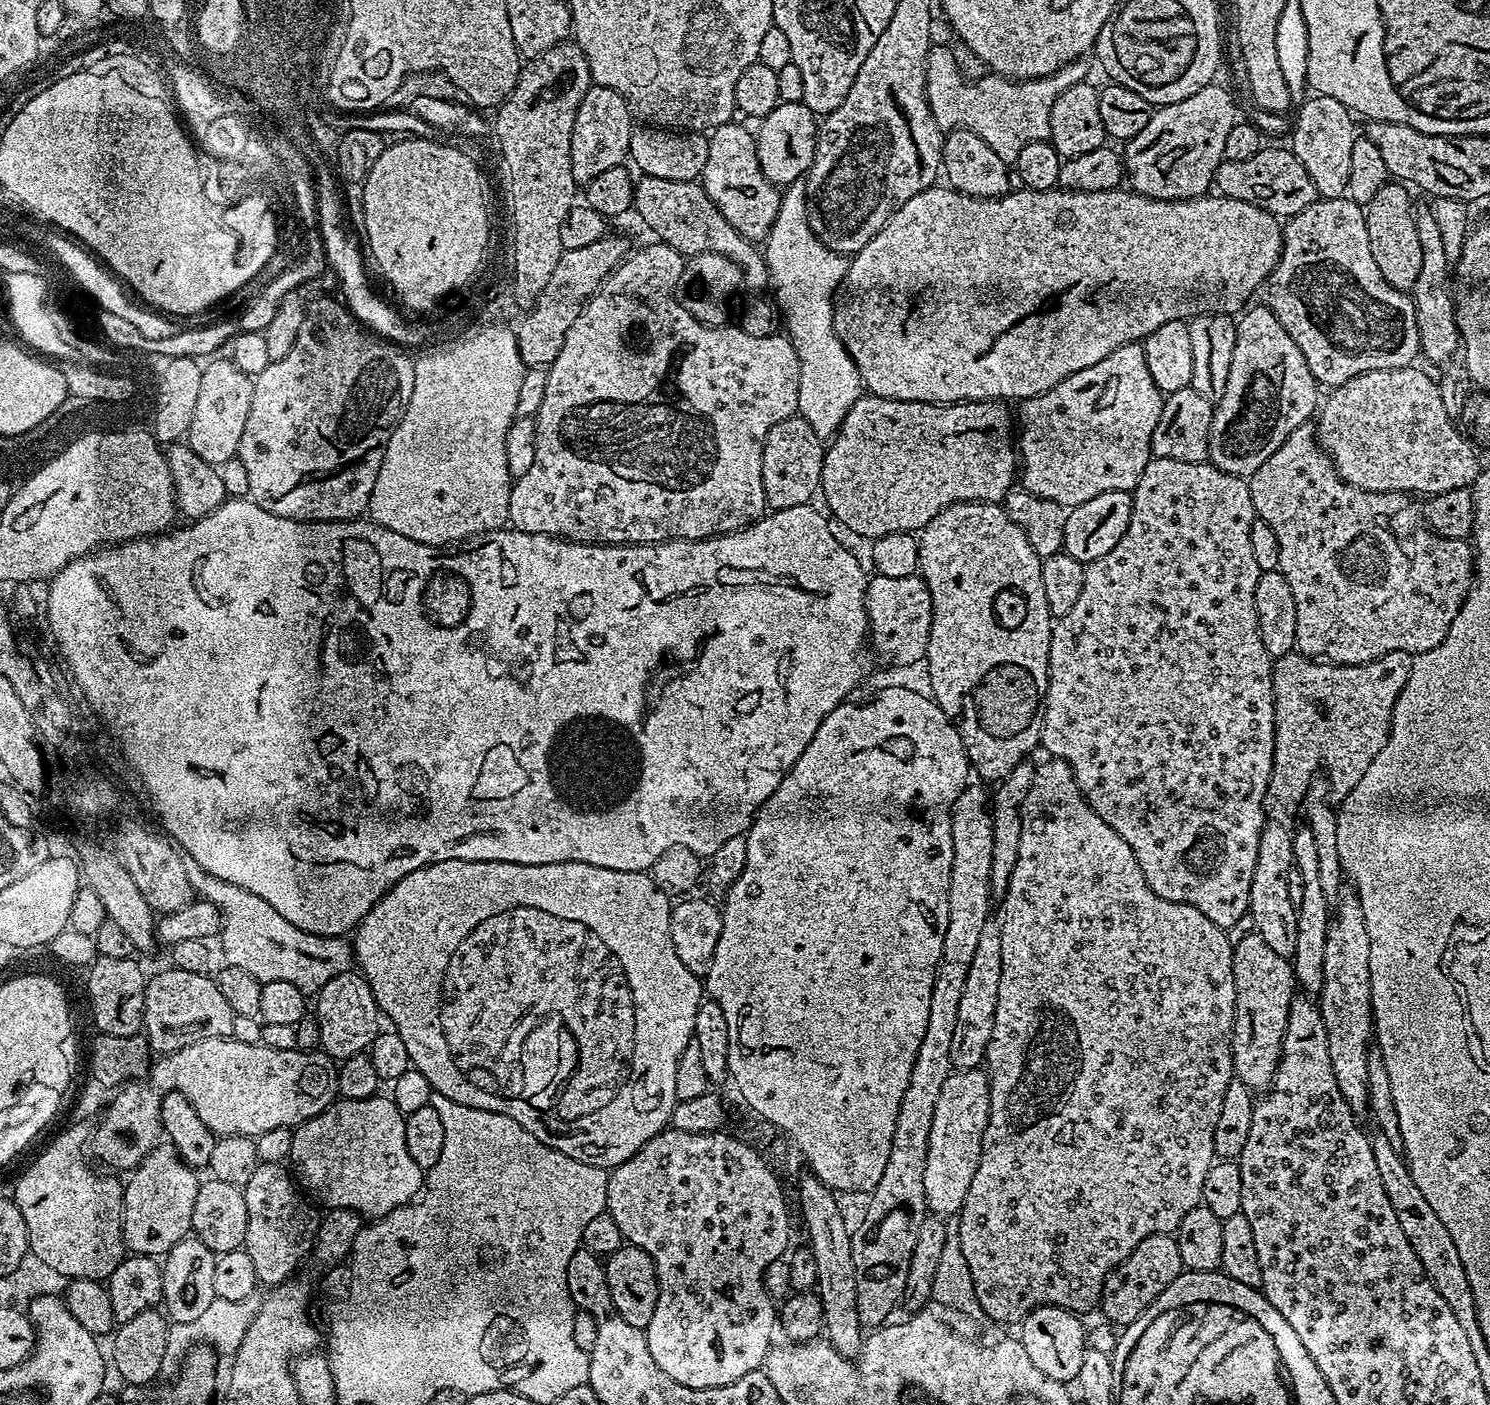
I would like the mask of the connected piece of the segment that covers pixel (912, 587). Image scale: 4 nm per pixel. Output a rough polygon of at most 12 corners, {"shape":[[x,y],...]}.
{"shape":[[924,577],[867,581],[870,648],[904,668],[928,655]]}

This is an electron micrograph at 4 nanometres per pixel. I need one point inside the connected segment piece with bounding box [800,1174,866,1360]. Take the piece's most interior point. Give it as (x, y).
(830, 1239)

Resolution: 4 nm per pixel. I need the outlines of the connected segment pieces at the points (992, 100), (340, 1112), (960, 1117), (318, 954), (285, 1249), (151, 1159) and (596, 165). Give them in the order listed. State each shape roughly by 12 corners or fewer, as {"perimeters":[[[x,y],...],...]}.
{"perimeters":[[[949,45],[926,62],[941,130],[972,128],[1015,165],[1048,140],[1062,90],[1089,79],[1083,59],[1017,80],[960,72]],[[388,1094],[337,1099],[292,1133],[299,1187],[379,1218],[426,1172]],[[983,1067],[954,1070],[934,1102],[928,1212],[955,1217],[990,1118]],[[191,859],[228,966],[315,997],[353,967],[347,939],[290,926]],[[284,1164],[243,1189],[244,1252],[261,1285],[313,1251],[321,1213]],[[171,1142],[124,1184],[124,1243],[163,1257],[192,1231],[200,1180]],[[589,88],[570,140],[577,185],[629,159],[632,110]]]}

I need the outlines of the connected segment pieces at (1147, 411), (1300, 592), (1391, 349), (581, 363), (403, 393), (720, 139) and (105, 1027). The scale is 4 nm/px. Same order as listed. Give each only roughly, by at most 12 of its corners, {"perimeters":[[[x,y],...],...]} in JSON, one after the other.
{"perimeters":[[[1120,344],[1018,412],[1023,491],[1133,492],[1165,393]],[[1311,423],[1248,480],[1294,590],[1295,651],[1434,650],[1474,548],[1388,529]],[[1361,205],[1287,217],[1266,307],[1317,385],[1421,355]],[[629,251],[566,330],[508,524],[739,532],[798,412],[784,334]],[[308,300],[254,377],[248,496],[367,513],[415,359]],[[711,129],[702,183],[722,218],[768,239],[782,192],[751,131]],[[124,956],[87,969],[92,1020],[106,1036],[144,1026],[146,975]]]}

